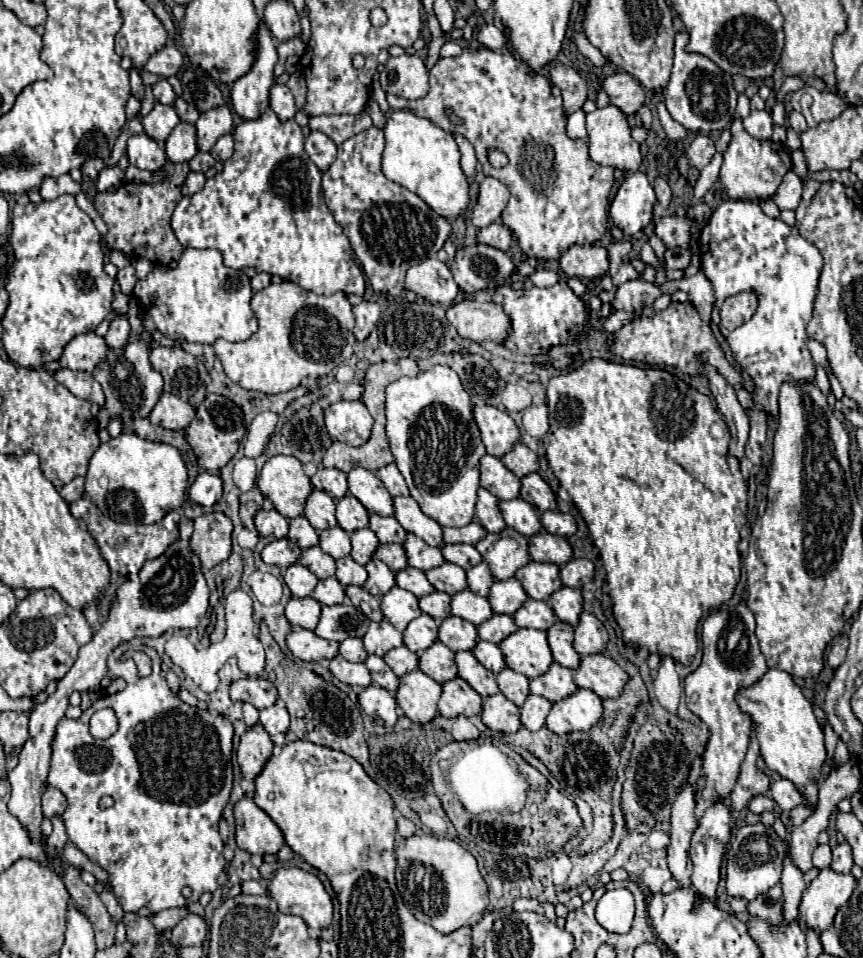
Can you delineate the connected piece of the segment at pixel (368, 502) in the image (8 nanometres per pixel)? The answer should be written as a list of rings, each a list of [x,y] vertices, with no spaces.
[[[352,468],[348,472],[348,490],[352,496],[360,500],[360,504],[378,516],[392,516],[392,496],[384,488],[384,484],[376,478],[374,472],[366,468]]]

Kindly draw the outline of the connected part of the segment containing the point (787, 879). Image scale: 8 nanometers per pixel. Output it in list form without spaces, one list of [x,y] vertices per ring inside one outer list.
[[[786,856],[784,860],[784,872],[780,878],[782,890],[784,890],[784,922],[792,922],[798,918],[798,906],[800,906],[800,898],[802,892],[806,888],[806,882],[802,878],[802,872],[792,864],[790,856]]]

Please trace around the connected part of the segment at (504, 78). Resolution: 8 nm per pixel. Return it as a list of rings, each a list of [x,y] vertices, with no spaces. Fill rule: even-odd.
[[[466,46],[456,58],[440,58],[430,70],[430,92],[418,100],[404,100],[388,94],[388,104],[394,110],[412,110],[416,116],[432,120],[446,132],[462,134],[476,150],[478,162],[484,166],[484,176],[492,176],[504,182],[512,194],[512,202],[504,208],[502,222],[518,238],[518,244],[526,256],[542,260],[558,260],[572,244],[594,244],[602,240],[608,224],[608,196],[614,186],[614,168],[600,166],[588,156],[586,140],[572,140],[566,136],[566,112],[560,96],[550,94],[550,82],[544,74],[528,70],[522,60],[508,52],[494,52],[484,46]],[[444,108],[452,108],[462,120],[462,126],[452,124]],[[488,148],[500,148],[508,156],[508,166],[492,168],[486,152]]]

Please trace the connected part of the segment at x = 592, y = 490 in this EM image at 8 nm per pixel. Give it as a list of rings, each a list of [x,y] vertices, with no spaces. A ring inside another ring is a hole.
[[[590,360],[568,374],[554,376],[548,382],[548,412],[550,412],[550,434],[542,438],[546,448],[546,458],[550,462],[554,476],[560,480],[560,486],[572,496],[572,502],[580,510],[580,516],[584,518],[588,532],[600,550],[600,558],[606,570],[606,584],[610,588],[608,596],[612,598],[614,604],[612,616],[622,628],[624,644],[630,648],[646,648],[650,654],[670,656],[674,658],[674,662],[680,664],[690,664],[698,650],[696,632],[698,632],[700,618],[710,614],[710,610],[722,608],[734,596],[734,588],[740,578],[738,542],[740,542],[740,530],[746,524],[748,488],[742,478],[738,460],[728,456],[730,432],[722,422],[720,412],[712,408],[708,396],[700,394],[698,390],[690,388],[686,382],[682,382],[680,378],[664,370],[642,370],[636,366],[612,364],[604,360]],[[712,426],[722,428],[722,438],[712,436]]]

